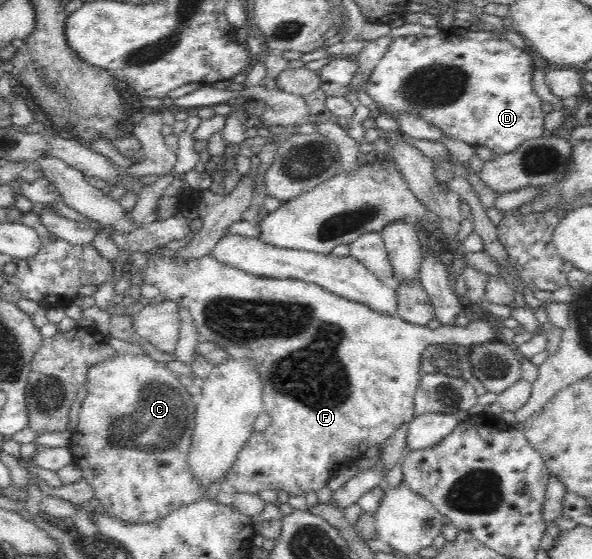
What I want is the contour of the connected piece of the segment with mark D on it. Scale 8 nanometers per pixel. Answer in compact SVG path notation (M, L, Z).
M450 27L449 29L440 31L435 36L392 37L385 53L379 60L377 66L369 74L363 88L373 99L373 102L377 104L379 114L381 115L386 115L395 120L399 115L415 115L423 119L423 121L437 127L441 132L444 132L448 138L461 140L475 148L485 146L485 148L489 148L489 150L493 150L495 154L505 156L505 154L517 152L523 143L529 142L530 140L540 139L544 136L546 114L543 112L543 109L541 109L541 105L544 102L534 91L532 78L533 62L527 53L527 49L515 47L506 38L502 38L501 36L492 33L492 31L473 31L473 29Z

